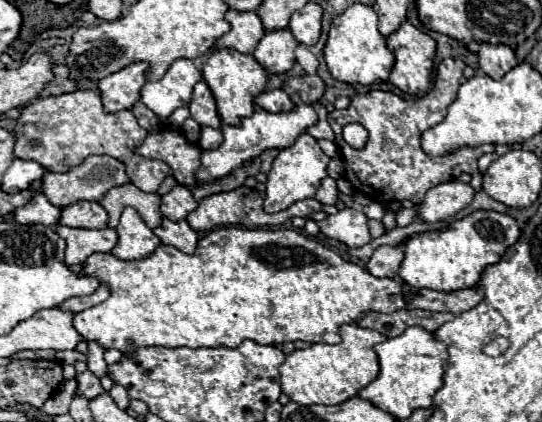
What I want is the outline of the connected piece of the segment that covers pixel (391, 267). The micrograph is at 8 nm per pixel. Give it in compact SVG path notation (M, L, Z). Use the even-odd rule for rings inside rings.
M383 245L375 249L373 257L367 261L367 271L375 277L395 277L405 253L401 247L391 247Z

